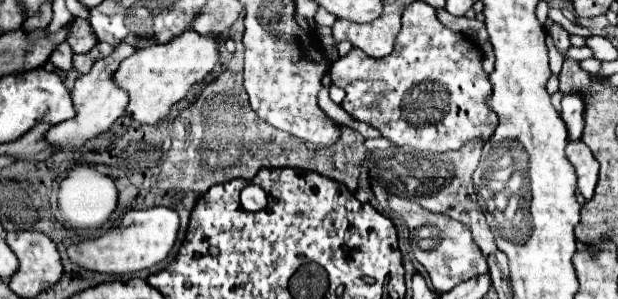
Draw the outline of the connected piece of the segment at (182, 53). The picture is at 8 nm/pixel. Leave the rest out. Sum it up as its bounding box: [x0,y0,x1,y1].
[114,29,218,125]

